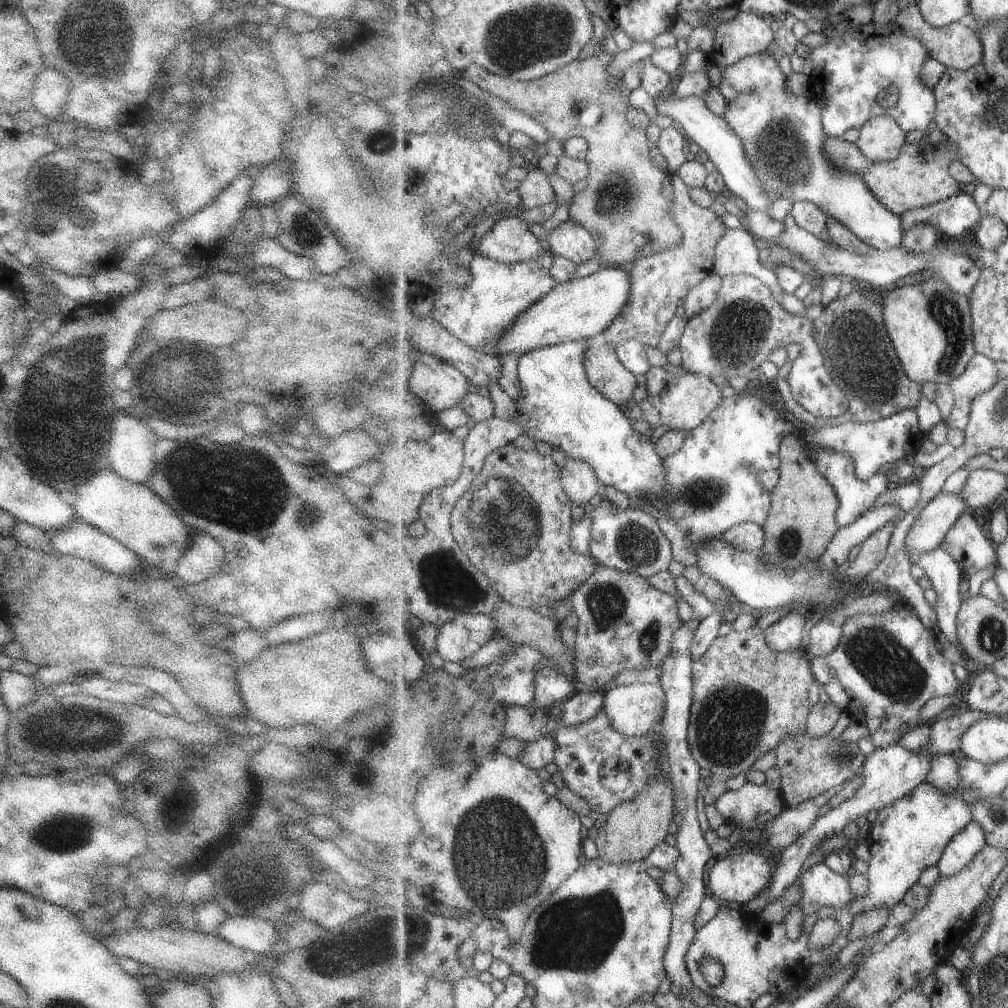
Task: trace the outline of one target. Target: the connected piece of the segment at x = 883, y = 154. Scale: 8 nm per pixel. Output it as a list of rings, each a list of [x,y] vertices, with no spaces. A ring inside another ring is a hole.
[[[888,116],[872,118],[860,129],[856,143],[867,160],[872,163],[892,161],[899,158],[905,143],[905,131],[902,126]]]

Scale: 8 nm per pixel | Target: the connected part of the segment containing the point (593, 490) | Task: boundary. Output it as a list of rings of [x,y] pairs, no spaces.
[[[567,457],[562,468],[562,485],[568,497],[579,506],[597,502],[600,482],[595,469],[583,459]]]

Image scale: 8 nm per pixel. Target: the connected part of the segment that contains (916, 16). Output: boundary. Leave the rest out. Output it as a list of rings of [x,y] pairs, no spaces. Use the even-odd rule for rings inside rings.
[[[914,3],[903,11],[899,10],[897,25],[910,37],[920,40],[930,52],[931,58],[943,64],[947,69],[969,70],[984,60],[984,41],[980,32],[961,21],[944,27],[931,26]]]

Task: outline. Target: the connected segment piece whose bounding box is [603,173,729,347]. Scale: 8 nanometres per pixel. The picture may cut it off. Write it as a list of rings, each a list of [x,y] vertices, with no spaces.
[[[672,174],[674,199],[670,213],[684,232],[679,246],[631,262],[632,294],[624,312],[603,332],[603,339],[617,346],[627,339],[637,339],[645,346],[657,347],[662,334],[679,306],[684,306],[689,291],[714,274],[714,250],[729,230],[713,210],[699,206],[690,195],[690,188],[677,174]]]

